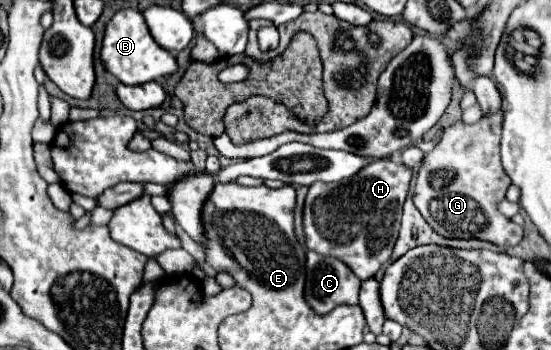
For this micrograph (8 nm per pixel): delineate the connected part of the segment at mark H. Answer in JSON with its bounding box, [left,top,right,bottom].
[305,158,411,280]

